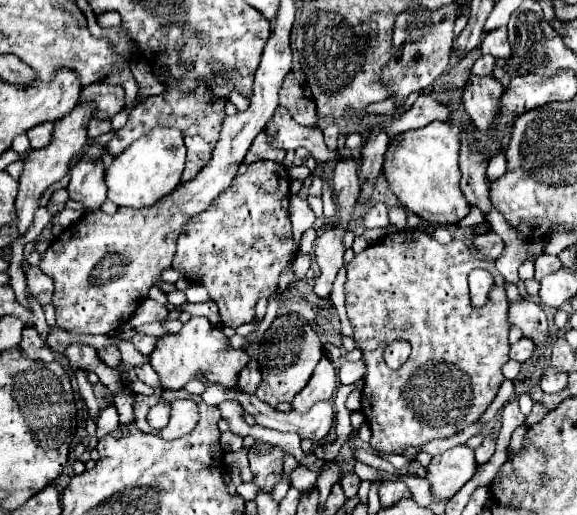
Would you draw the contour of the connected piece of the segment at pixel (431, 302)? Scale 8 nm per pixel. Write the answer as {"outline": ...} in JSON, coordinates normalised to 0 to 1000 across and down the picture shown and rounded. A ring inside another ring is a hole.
{"outline":[[[700,445],[662,460],[620,491],[600,522],[600,604],[614,639],[617,678],[627,682],[627,701],[634,709],[627,802],[645,829],[645,872],[697,880],[697,868],[773,852],[790,845],[801,829],[818,825],[856,779],[867,744],[873,740],[870,709],[884,697],[880,577],[873,565],[873,542],[860,526],[856,507],[828,499],[828,491],[811,483],[801,468],[763,476],[749,456],[728,445]],[[825,518],[849,526],[856,538],[856,561],[846,573],[849,584],[832,600],[815,592],[811,573],[811,530]],[[683,658],[704,658],[714,670],[714,689],[690,720],[676,720],[662,693],[669,670]]]}

